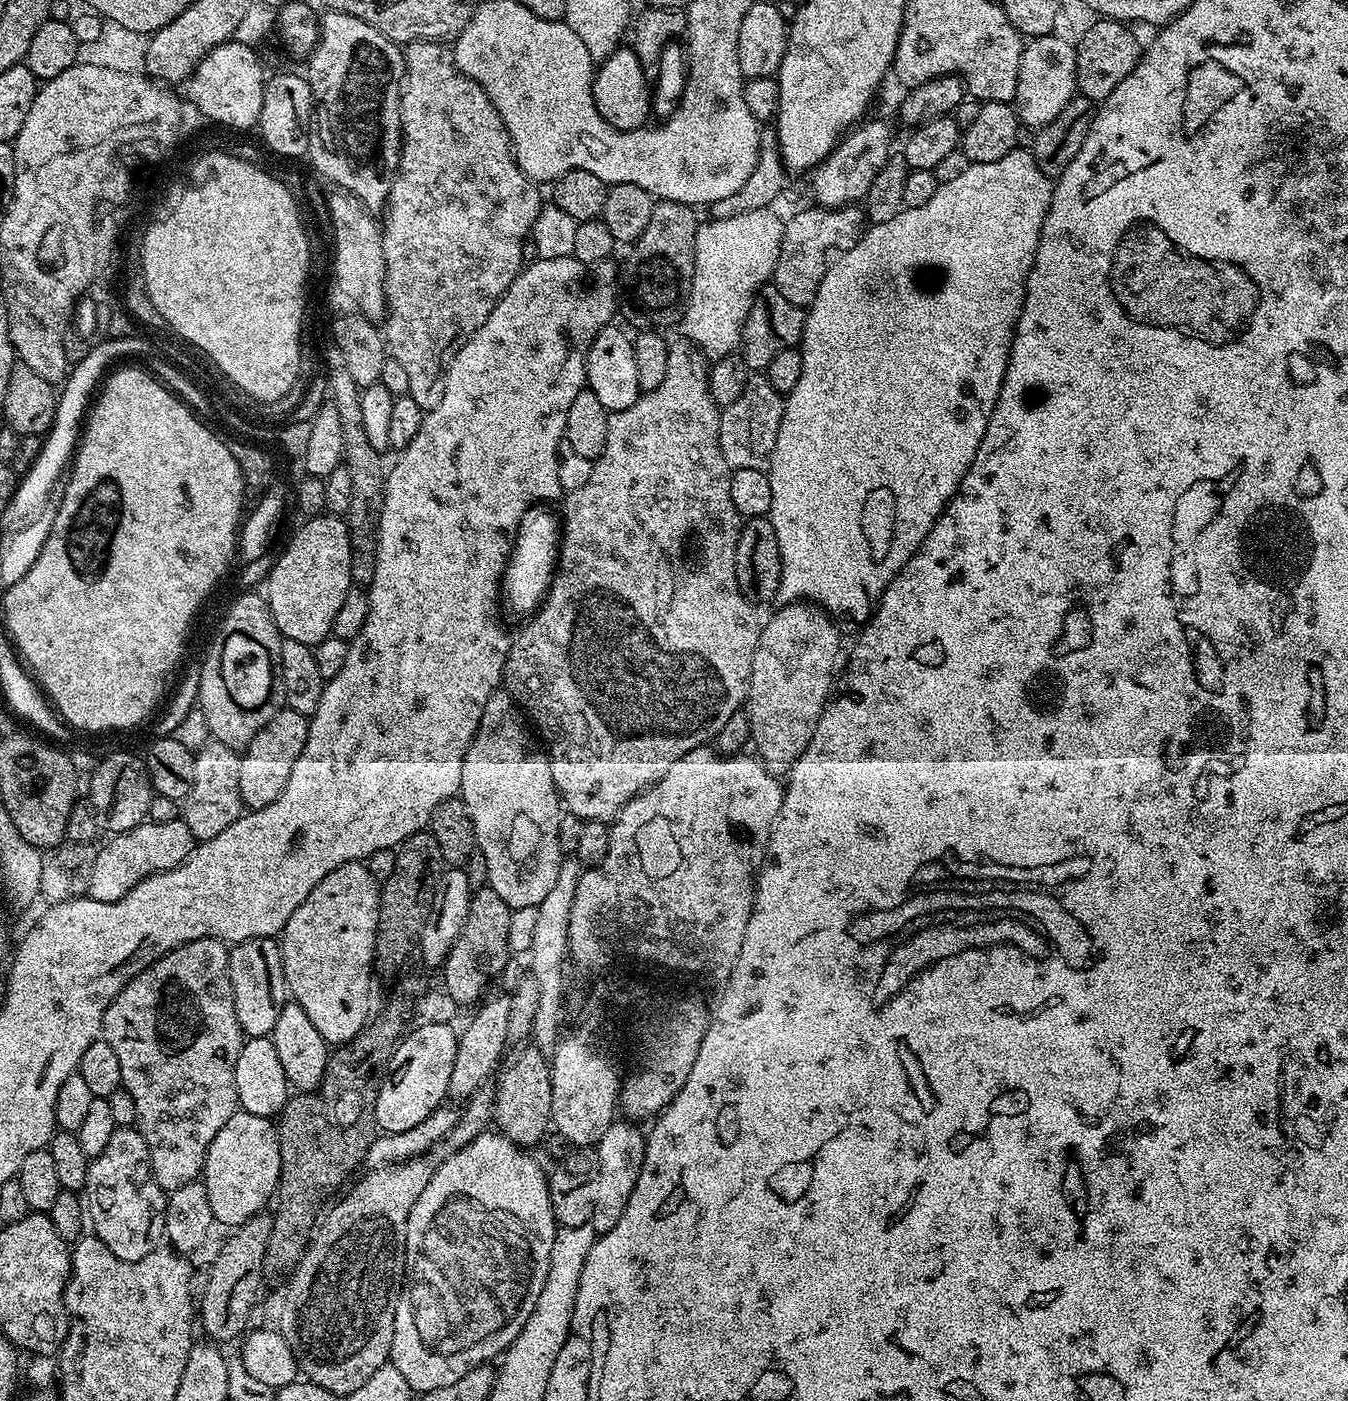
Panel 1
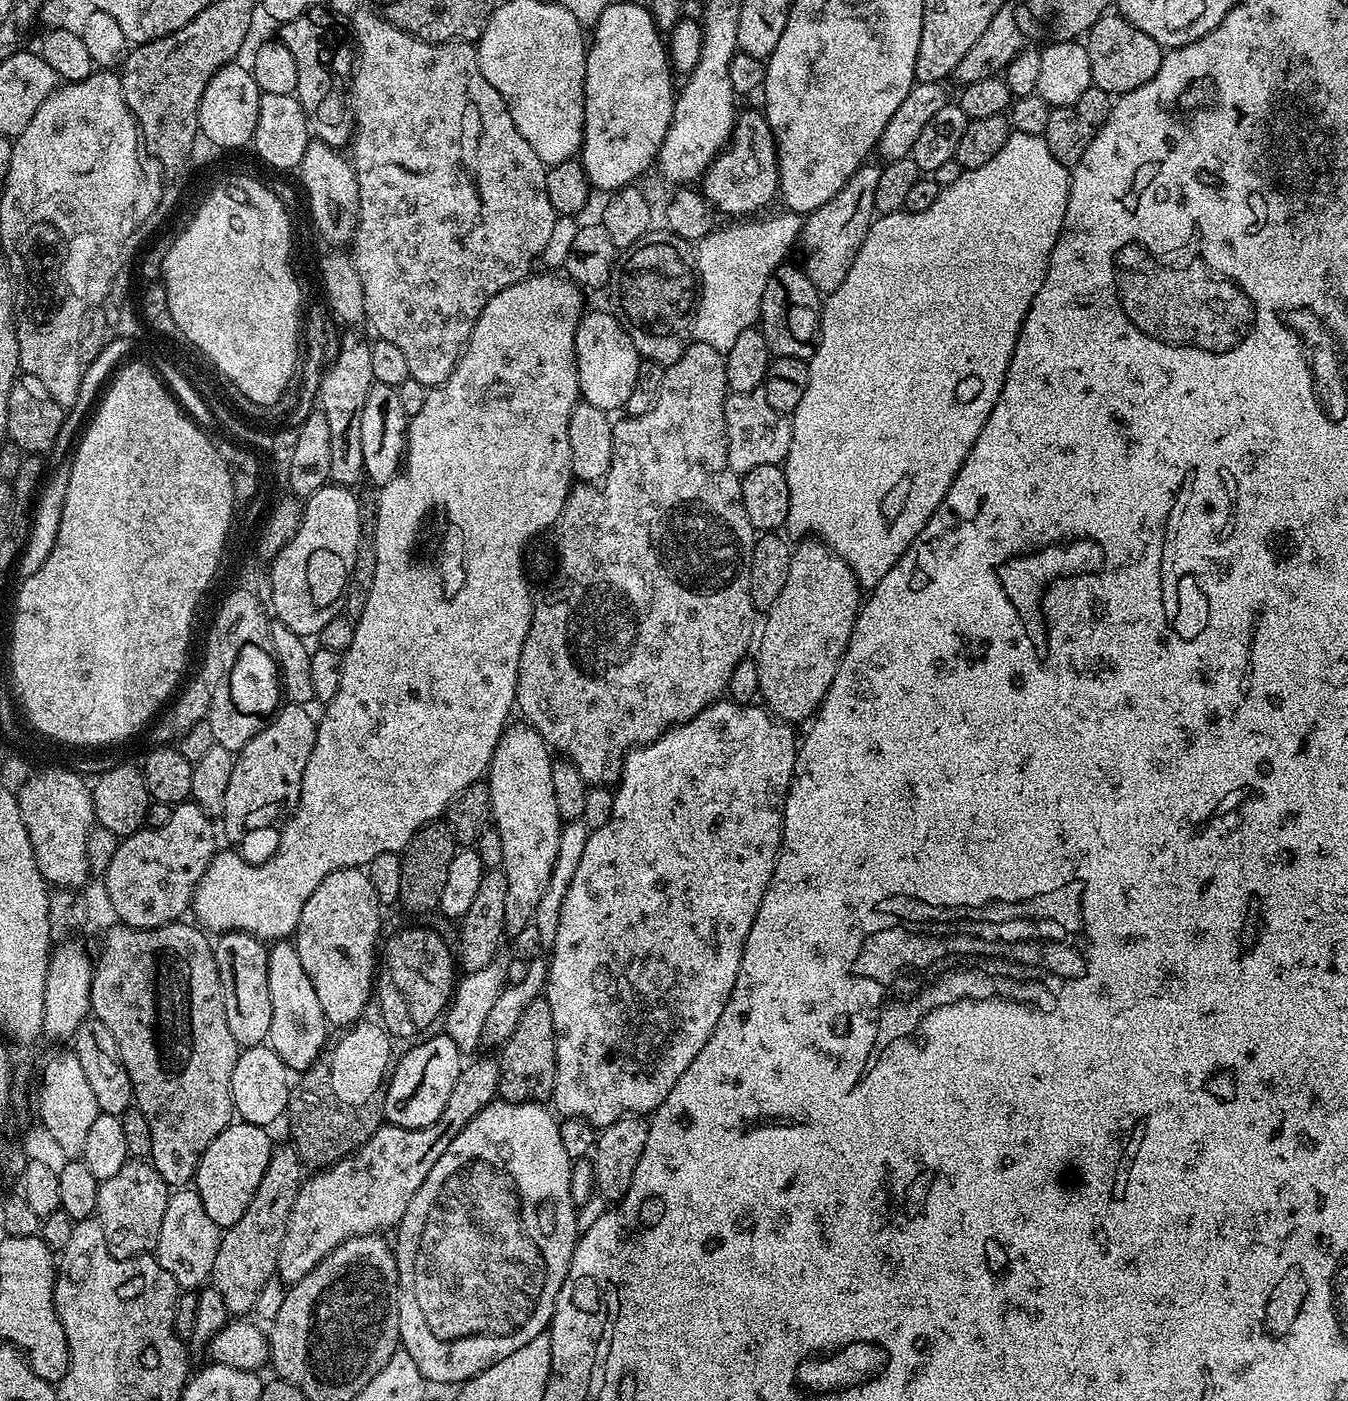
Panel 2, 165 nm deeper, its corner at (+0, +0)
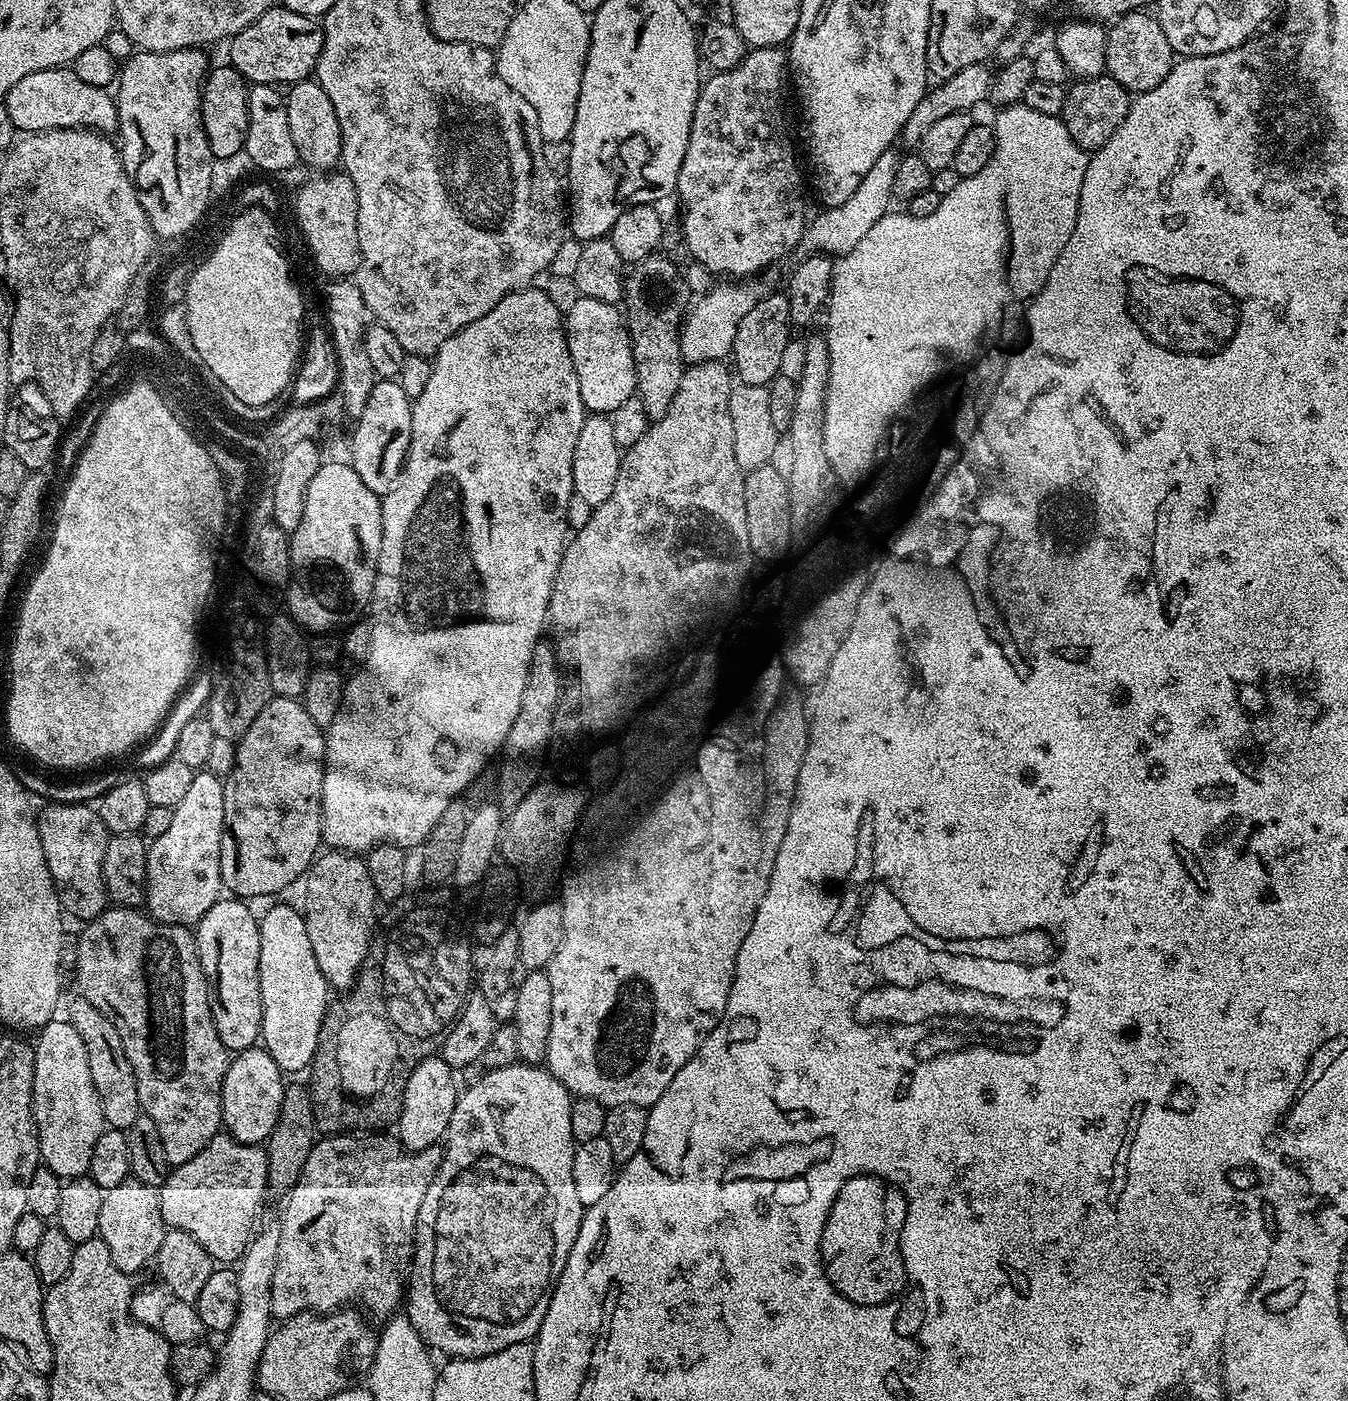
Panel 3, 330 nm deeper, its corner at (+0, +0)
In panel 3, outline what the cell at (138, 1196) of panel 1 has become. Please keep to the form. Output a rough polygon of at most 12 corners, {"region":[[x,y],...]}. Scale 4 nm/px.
{"region":[[107,1189],[99,1239],[118,1270],[153,1263],[166,1225],[157,1189]]}

